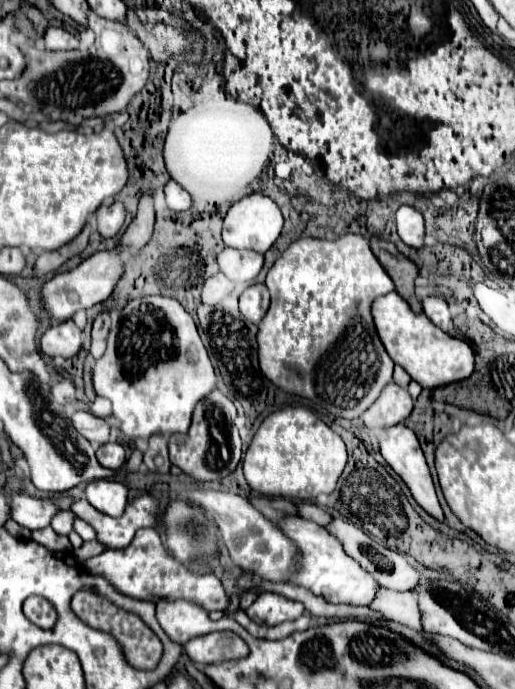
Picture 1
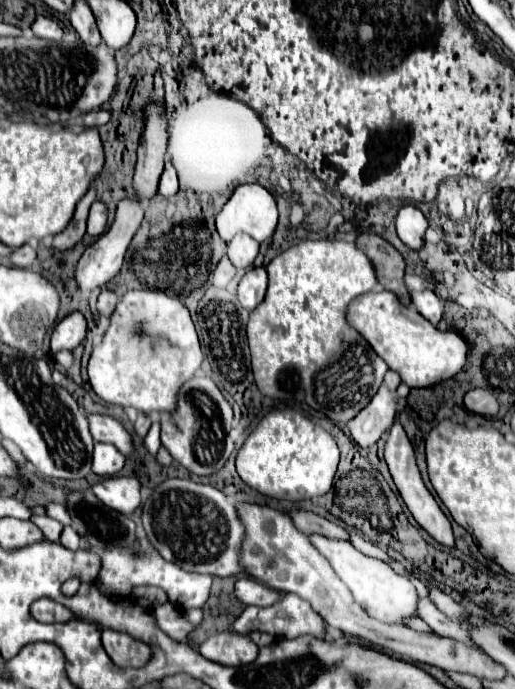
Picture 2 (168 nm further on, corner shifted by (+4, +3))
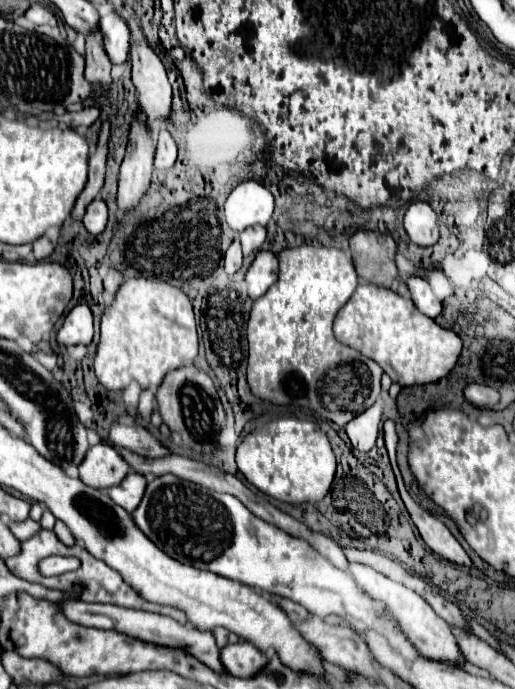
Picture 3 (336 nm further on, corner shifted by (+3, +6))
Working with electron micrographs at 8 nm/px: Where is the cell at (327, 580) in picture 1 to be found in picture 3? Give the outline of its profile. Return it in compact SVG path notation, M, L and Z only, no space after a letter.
M350 564L348 572L354 576L354 580L364 588L366 594L370 594L372 598L378 598L382 602L386 602L388 606L388 612L392 618L396 618L400 622L400 626L404 628L404 632L408 634L408 638L412 640L412 644L416 644L418 652L426 658L432 658L432 660L442 660L442 662L452 662L456 666L462 666L466 662L466 658L462 656L462 650L458 648L458 640L456 636L452 634L452 628L448 626L448 622L444 622L430 606L428 602L418 596L414 590L386 578L384 574L376 572L374 568L370 566L364 566L364 564Z

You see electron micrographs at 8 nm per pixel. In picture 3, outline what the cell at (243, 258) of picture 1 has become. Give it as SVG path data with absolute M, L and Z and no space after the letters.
M250 226L246 228L242 234L240 234L240 242L242 242L242 248L244 248L244 256L252 254L252 252L258 252L262 248L266 240L266 226Z

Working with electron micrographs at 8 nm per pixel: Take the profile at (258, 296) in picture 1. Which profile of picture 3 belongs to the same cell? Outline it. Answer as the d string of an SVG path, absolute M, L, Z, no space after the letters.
M260 250L246 274L248 296L252 300L260 298L276 280L278 280L278 256L270 250Z

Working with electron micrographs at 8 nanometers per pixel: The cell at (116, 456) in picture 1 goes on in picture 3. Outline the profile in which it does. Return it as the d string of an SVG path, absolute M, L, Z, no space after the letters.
M98 442L86 452L86 458L78 466L78 472L84 484L106 490L118 486L126 478L128 468L130 466L118 452L114 452L114 448L104 442Z

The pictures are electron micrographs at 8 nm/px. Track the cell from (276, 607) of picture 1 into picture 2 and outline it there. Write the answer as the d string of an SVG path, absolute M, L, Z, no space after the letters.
M283 593L281 599L275 605L269 607L253 607L249 605L233 623L233 631L241 633L241 635L249 635L251 631L263 631L269 633L273 637L285 637L285 639L293 639L299 635L315 635L319 639L323 637L323 621L321 617L311 609L309 601L293 595L293 593Z

